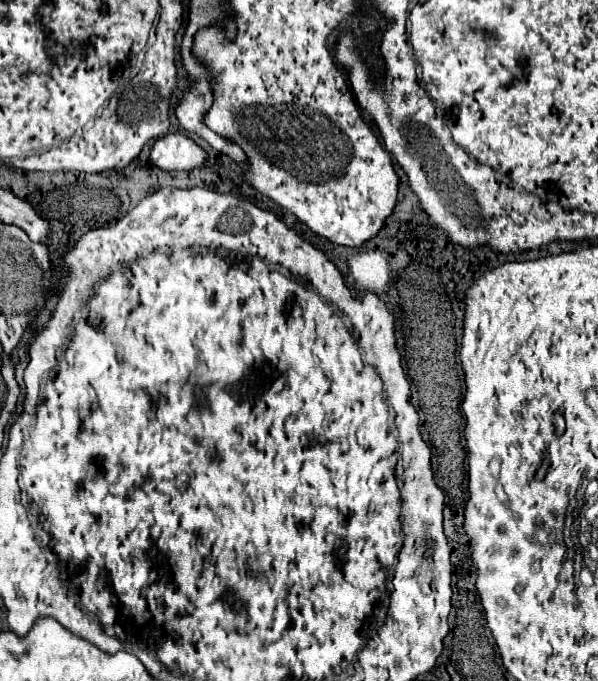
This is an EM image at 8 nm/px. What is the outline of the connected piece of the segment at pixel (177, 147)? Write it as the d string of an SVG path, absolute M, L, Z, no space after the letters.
M174 132L158 138L150 150L150 160L154 166L166 172L192 170L206 160L206 152L194 144L188 136Z

